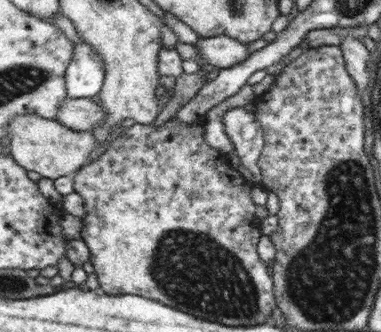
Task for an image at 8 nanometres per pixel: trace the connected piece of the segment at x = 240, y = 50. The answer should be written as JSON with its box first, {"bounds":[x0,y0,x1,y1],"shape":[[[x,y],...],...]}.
{"bounds":[192,36,249,69],"shape":[[[228,36],[198,37],[192,45],[197,50],[199,58],[219,69],[237,65],[249,56],[246,43],[238,42],[237,39]]]}

